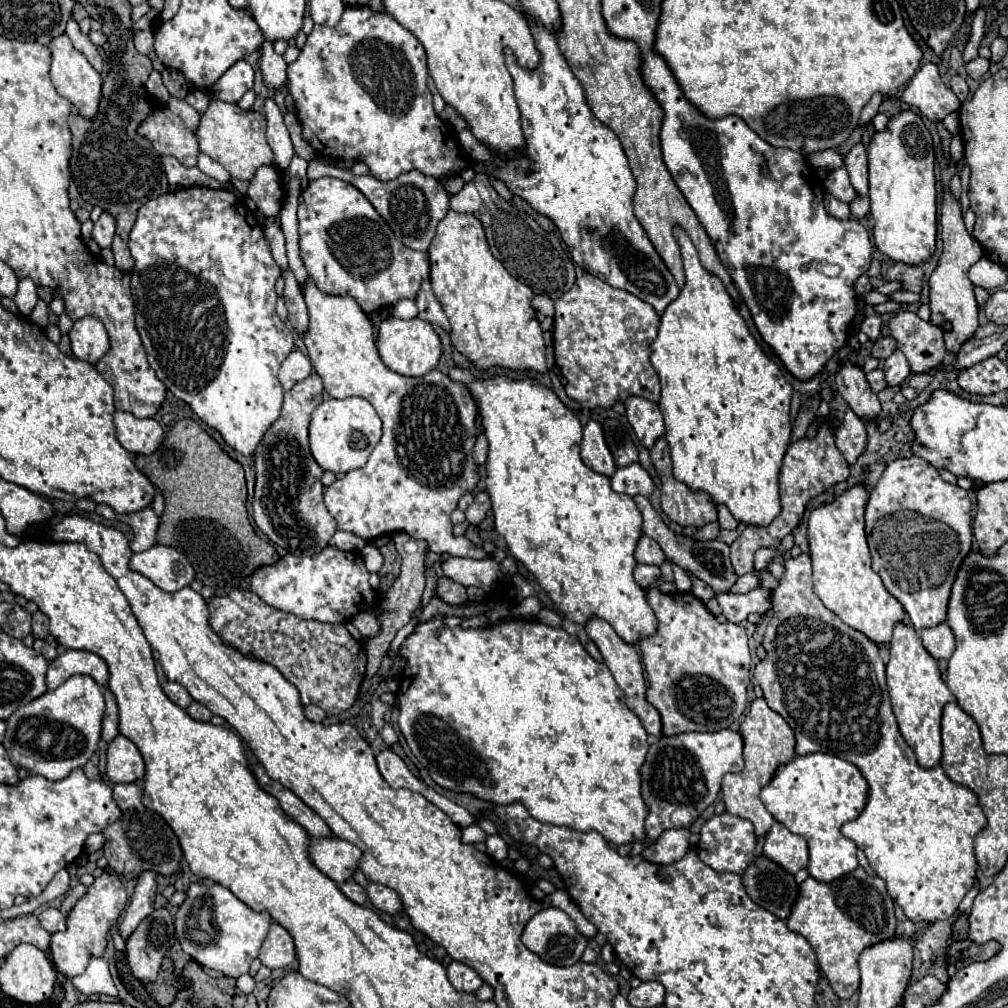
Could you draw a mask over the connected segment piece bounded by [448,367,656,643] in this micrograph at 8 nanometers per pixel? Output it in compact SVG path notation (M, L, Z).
M452 367L448 376L452 381L458 381L462 385L468 387L470 395L474 397L476 405L478 405L478 415L480 415L480 423L482 423L482 429L484 429L484 435L488 439L488 459L486 459L486 489L488 489L488 495L490 495L490 501L492 501L492 511L494 511L494 527L496 527L496 533L502 535L508 543L508 549L510 553L524 563L524 567L536 575L540 587L550 595L550 599L554 601L554 605L558 607L558 611L574 621L574 623L580 623L584 625L590 617L602 617L606 619L614 631L626 641L626 643L636 643L638 639L642 637L648 637L656 631L656 617L650 609L650 605L646 603L646 595L644 595L644 589L634 581L634 567L636 567L636 559L634 559L634 549L636 549L636 543L642 535L642 517L640 517L640 511L636 507L636 503L632 501L630 495L620 495L616 491L612 491L610 487L610 479L606 475L600 475L596 471L592 471L590 467L586 467L580 459L580 441L582 441L582 425L578 421L578 417L558 399L558 395L548 389L546 385L534 381L534 379L520 379L520 381L514 381L514 379L508 379L508 377L502 377L502 375L494 375L490 379L476 379L468 369L462 369L462 367Z

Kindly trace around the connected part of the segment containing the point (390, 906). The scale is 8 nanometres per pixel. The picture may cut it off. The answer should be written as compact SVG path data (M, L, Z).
M370 883L366 891L368 891L368 897L370 897L372 905L374 905L376 909L380 909L380 911L386 911L386 913L390 913L390 915L396 915L398 911L404 909L400 895L398 895L394 889L386 887L386 885Z

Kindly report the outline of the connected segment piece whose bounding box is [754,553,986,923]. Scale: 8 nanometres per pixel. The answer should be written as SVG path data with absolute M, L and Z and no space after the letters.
M800 553L798 557L790 557L784 563L784 575L778 579L778 587L772 589L772 615L764 633L764 649L766 649L766 657L756 665L754 669L754 679L758 681L758 685L764 691L764 699L768 703L770 709L774 709L776 713L780 713L784 717L784 721L792 727L794 735L796 735L796 753L798 755L808 755L808 753L830 753L836 757L846 759L848 763L856 765L860 769L860 773L864 775L866 783L868 783L868 801L864 811L854 819L842 825L842 833L852 839L868 857L870 867L876 871L878 877L882 877L888 885L888 893L890 897L904 909L906 917L910 921L938 921L938 919L948 919L954 915L954 911L958 909L960 901L964 899L966 891L972 887L974 877L976 877L976 855L974 855L974 837L978 835L978 831L986 825L986 817L978 805L978 797L974 795L972 789L958 785L954 781L950 781L944 773L944 769L940 765L932 767L932 769L924 769L918 765L914 751L908 747L908 743L904 741L904 737L900 735L900 729L896 725L894 713L892 713L892 705L890 705L890 697L888 697L888 689L886 689L886 673L884 673L884 663L878 655L878 645L874 641L870 641L864 633L848 627L836 613L832 613L830 609L824 607L824 603L814 595L812 591L812 567L810 567L810 555L808 553Z

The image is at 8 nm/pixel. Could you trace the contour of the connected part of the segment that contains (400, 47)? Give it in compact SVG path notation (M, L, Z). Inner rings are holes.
M368 5L346 7L336 27L314 25L298 59L288 65L288 91L296 105L296 115L302 125L302 137L312 145L316 153L358 159L370 167L370 175L390 181L396 175L418 169L424 175L432 175L440 181L444 177L460 173L468 163L460 157L458 141L434 113L432 93L426 87L428 67L422 43L404 29L394 17L376 13Z

